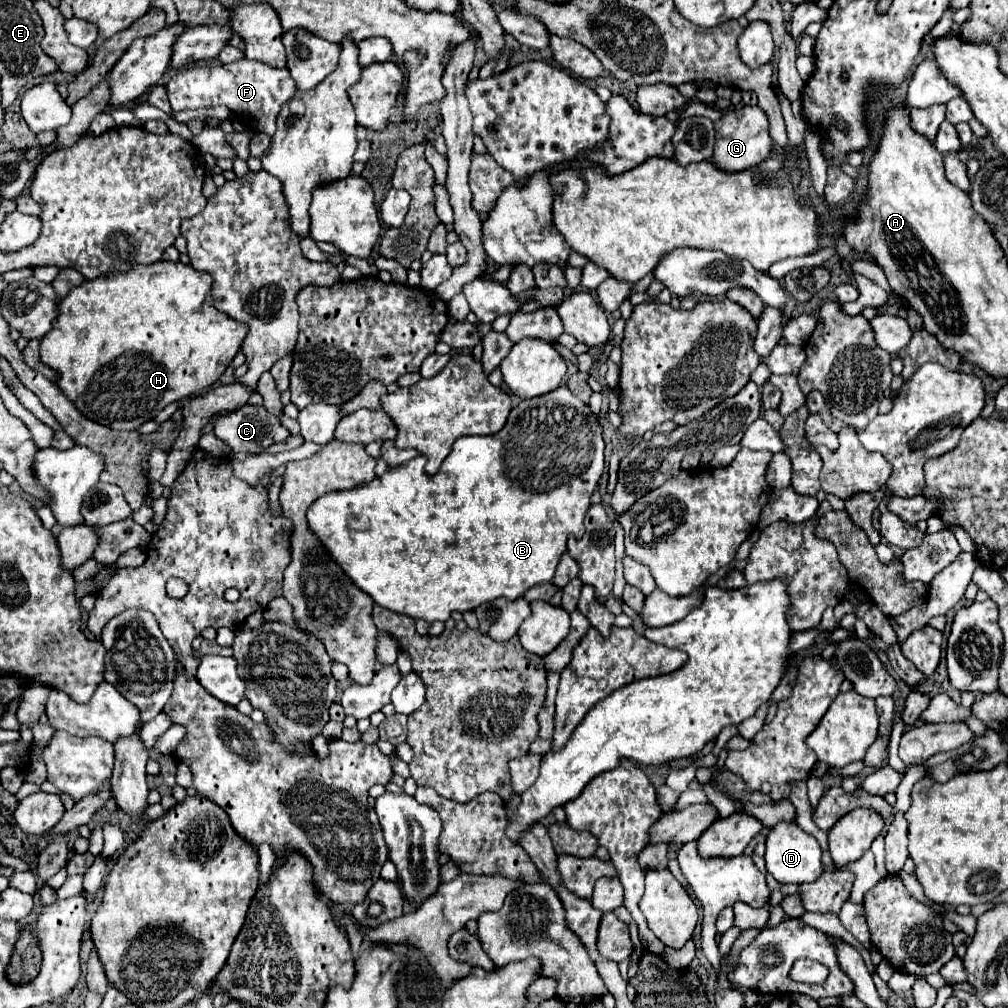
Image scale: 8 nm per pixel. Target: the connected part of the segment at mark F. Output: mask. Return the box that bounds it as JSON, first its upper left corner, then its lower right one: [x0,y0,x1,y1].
[167,59,295,135]

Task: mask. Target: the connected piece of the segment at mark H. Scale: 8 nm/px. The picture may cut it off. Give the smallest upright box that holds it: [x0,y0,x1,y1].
[39,261,247,431]

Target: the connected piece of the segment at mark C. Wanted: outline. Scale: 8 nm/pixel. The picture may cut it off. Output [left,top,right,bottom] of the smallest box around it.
[213,405,289,453]

